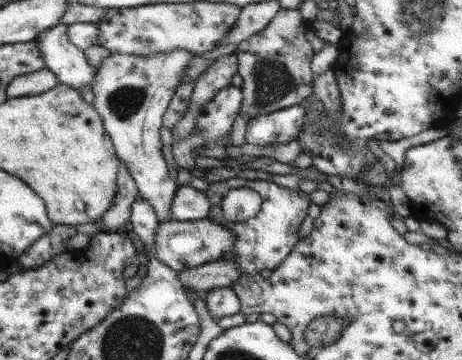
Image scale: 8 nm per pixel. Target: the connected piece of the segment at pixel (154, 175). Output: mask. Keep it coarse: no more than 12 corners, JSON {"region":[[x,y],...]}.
{"region":[[194,55],[105,56],[90,85],[115,156],[158,223],[161,117]]}

